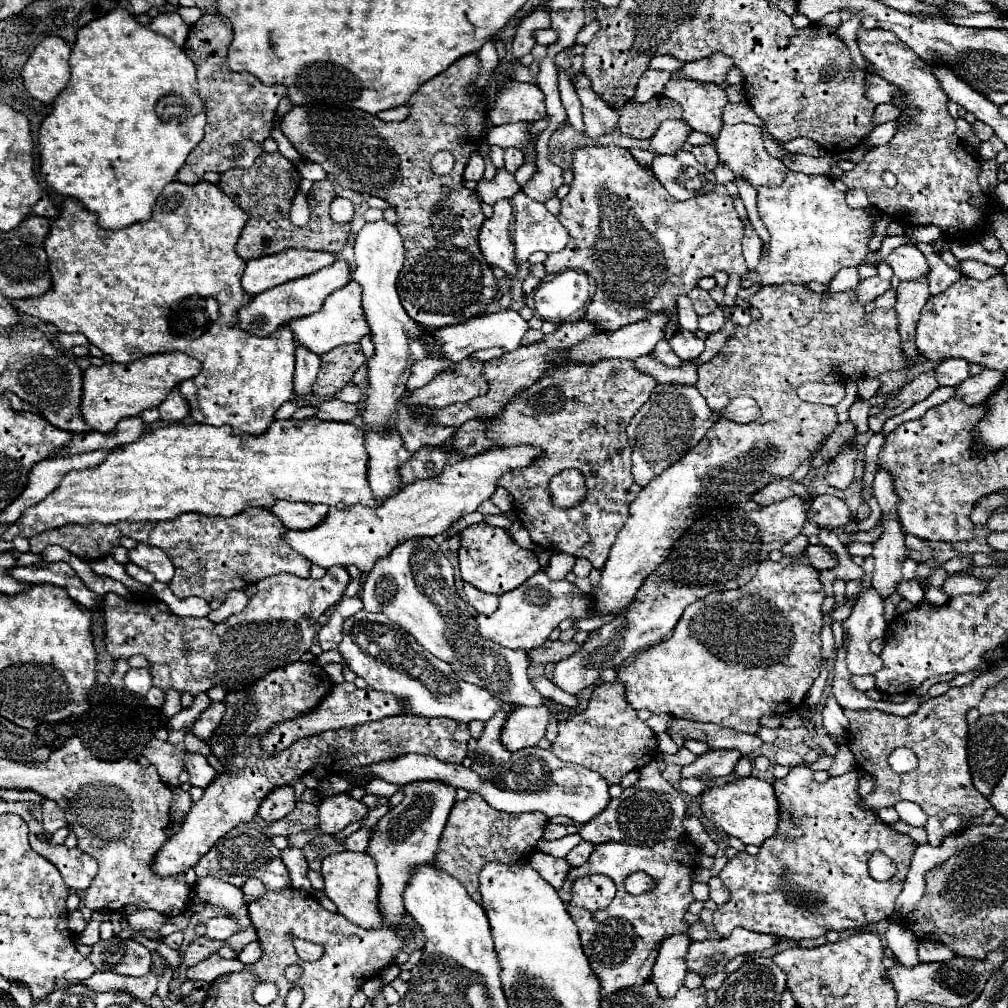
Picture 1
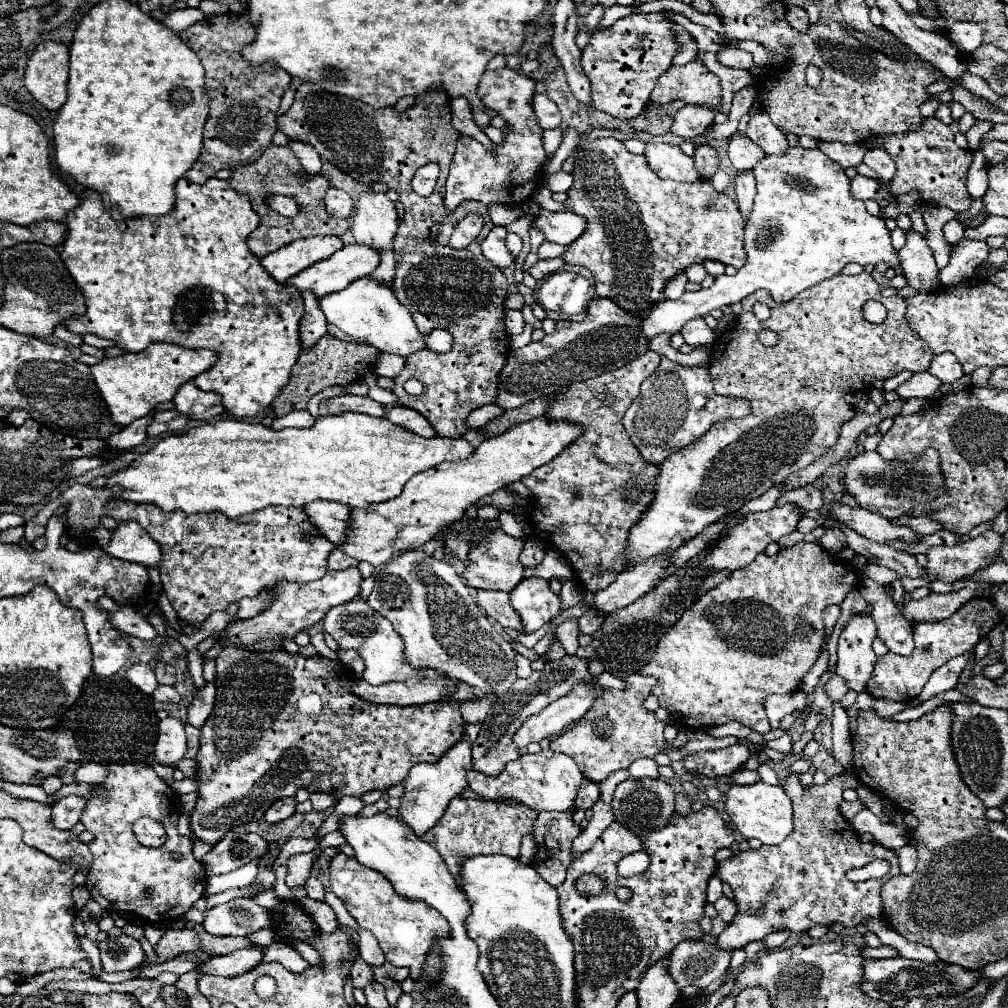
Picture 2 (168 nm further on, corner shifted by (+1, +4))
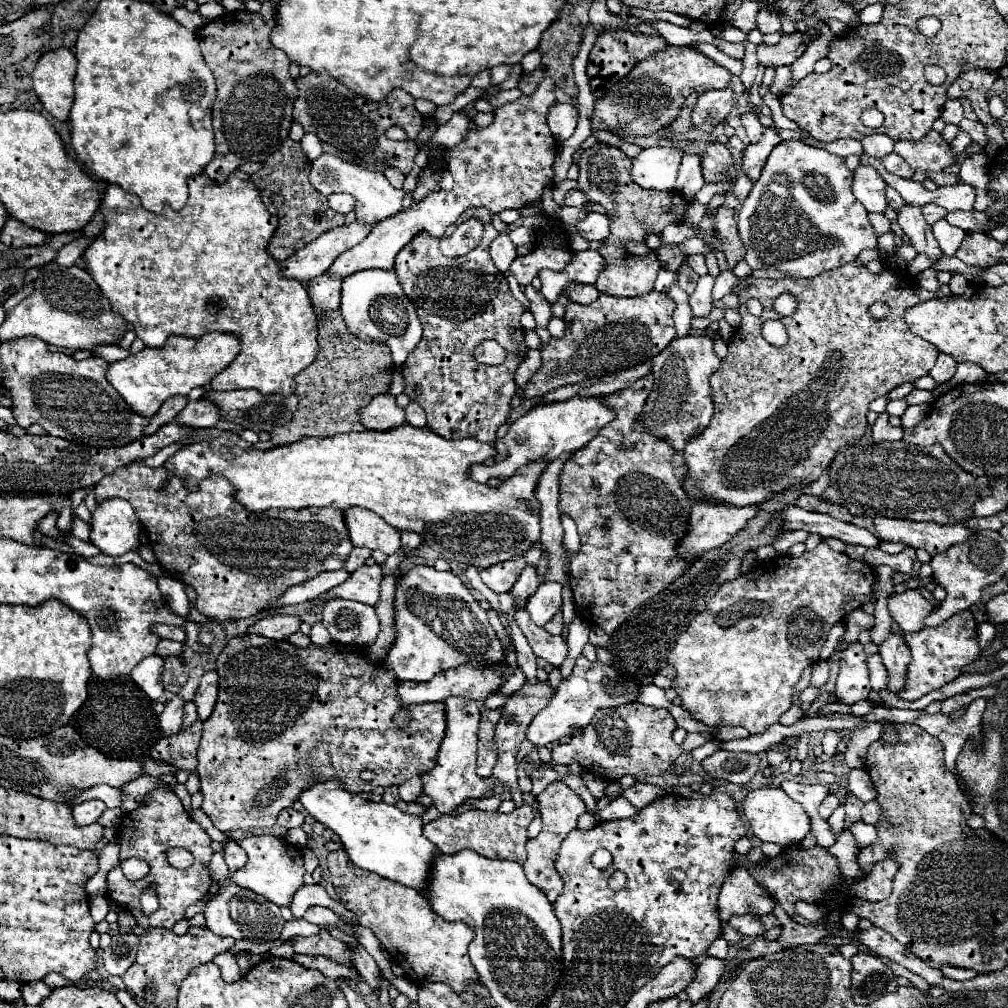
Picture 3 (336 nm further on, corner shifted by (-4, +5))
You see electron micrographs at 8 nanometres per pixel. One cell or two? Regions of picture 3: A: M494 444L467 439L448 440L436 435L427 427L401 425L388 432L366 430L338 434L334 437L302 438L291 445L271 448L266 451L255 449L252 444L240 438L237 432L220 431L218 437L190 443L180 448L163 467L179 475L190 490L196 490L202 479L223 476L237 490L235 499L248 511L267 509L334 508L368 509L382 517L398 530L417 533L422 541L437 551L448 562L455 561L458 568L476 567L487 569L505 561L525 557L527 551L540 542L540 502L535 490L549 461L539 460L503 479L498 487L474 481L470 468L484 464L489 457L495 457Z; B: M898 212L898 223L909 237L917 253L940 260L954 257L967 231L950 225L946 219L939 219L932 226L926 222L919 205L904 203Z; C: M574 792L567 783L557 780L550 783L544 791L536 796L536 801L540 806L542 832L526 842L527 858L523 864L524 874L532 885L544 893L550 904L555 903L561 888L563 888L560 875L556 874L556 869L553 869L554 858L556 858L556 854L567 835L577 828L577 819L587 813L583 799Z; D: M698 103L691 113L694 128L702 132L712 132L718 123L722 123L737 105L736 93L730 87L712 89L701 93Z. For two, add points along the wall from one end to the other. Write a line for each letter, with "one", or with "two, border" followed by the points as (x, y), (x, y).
A: one
B: two, border (931, 226), (933, 237), (943, 256)
C: one
D: one

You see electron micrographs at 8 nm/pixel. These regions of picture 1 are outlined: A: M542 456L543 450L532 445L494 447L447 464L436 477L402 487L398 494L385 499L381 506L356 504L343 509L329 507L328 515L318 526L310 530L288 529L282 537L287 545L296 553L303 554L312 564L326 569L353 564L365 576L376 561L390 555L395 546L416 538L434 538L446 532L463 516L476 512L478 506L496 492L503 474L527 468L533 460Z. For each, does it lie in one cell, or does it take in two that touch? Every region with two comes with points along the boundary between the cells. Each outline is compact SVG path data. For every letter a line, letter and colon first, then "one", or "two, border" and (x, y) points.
A: one

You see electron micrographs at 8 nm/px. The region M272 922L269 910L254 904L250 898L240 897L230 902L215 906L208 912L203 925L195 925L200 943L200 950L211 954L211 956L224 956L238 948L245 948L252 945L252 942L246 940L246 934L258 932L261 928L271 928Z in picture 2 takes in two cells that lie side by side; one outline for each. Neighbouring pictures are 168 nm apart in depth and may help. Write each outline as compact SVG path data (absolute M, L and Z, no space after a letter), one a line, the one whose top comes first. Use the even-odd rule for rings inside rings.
M240 897L215 906L203 926L213 936L244 937L261 928L271 928L272 922L269 910L254 904L250 898Z
M201 924L195 925L194 929L199 937L200 950L211 956L224 956L238 948L252 945L252 942L246 940L245 937L213 936Z

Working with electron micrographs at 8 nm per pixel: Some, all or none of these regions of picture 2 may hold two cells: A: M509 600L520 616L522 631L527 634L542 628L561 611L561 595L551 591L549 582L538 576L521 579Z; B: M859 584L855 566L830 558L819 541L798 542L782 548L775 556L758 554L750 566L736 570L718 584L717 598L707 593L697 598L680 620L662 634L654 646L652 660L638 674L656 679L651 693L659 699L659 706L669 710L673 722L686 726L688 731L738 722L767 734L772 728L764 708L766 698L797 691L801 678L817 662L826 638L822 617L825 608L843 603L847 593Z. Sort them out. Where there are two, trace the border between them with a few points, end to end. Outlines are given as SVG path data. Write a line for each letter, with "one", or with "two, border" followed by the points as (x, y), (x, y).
A: one
B: one

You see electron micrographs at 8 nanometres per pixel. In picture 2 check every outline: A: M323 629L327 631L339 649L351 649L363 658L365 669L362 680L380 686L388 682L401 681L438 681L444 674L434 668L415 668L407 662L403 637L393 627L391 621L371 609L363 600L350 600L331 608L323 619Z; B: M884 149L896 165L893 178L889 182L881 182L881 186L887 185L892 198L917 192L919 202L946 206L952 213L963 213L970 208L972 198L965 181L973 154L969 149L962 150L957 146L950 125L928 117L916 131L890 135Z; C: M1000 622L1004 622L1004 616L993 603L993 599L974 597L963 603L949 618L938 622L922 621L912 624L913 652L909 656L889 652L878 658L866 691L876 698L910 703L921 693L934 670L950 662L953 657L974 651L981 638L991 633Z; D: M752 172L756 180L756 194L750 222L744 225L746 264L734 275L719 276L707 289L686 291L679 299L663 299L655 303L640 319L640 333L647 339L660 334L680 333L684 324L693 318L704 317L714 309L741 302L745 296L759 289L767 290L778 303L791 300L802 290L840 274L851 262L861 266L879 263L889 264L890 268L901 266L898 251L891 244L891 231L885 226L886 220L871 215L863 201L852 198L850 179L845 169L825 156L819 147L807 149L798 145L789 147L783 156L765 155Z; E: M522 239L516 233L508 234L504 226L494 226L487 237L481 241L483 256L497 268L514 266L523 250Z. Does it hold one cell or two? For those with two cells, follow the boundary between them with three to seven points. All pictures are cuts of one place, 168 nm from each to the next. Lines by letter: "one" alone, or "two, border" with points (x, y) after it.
A: one
B: one
C: one
D: one
E: two, border (507, 233), (504, 243), (508, 251), (515, 258)

